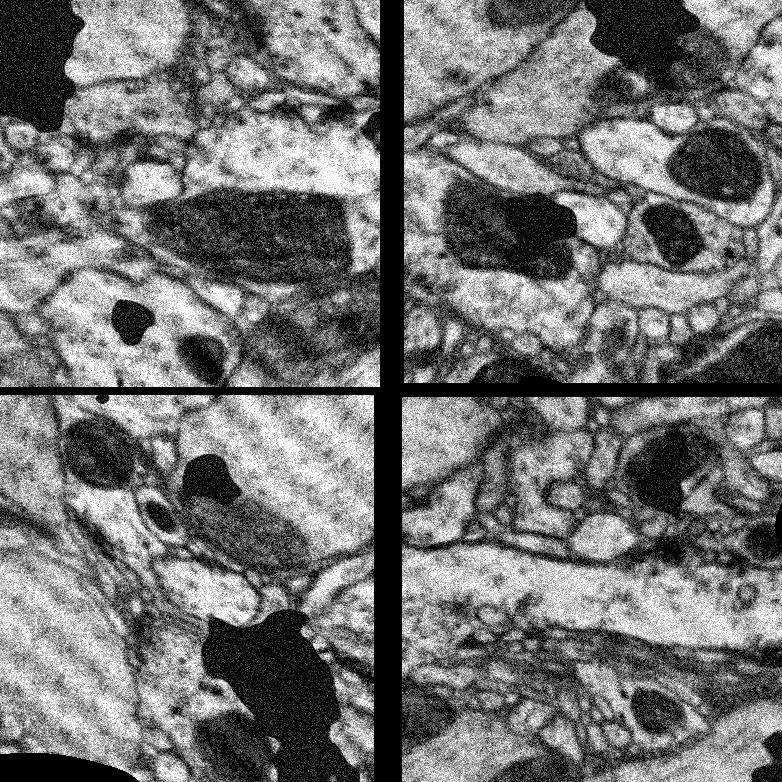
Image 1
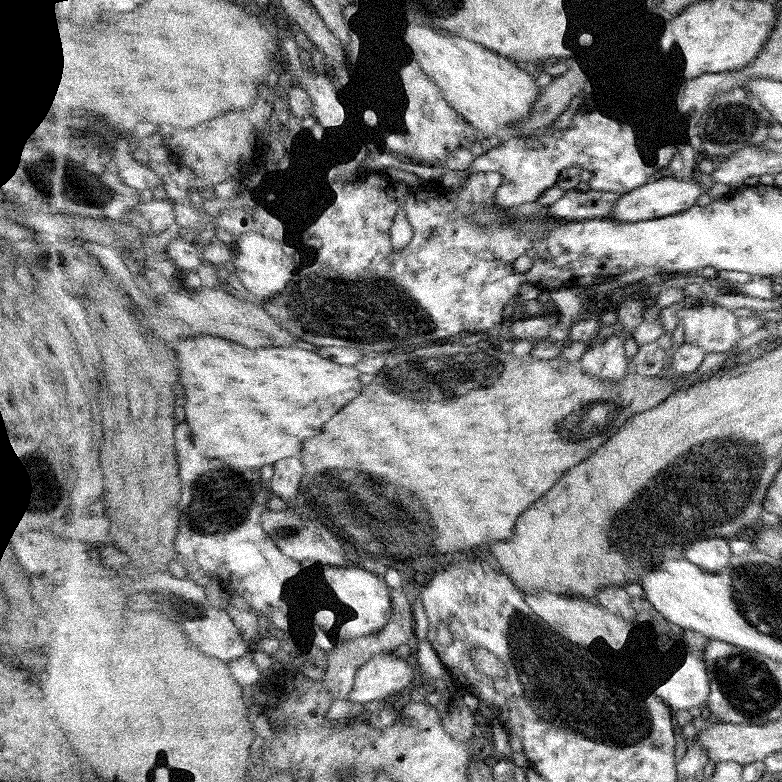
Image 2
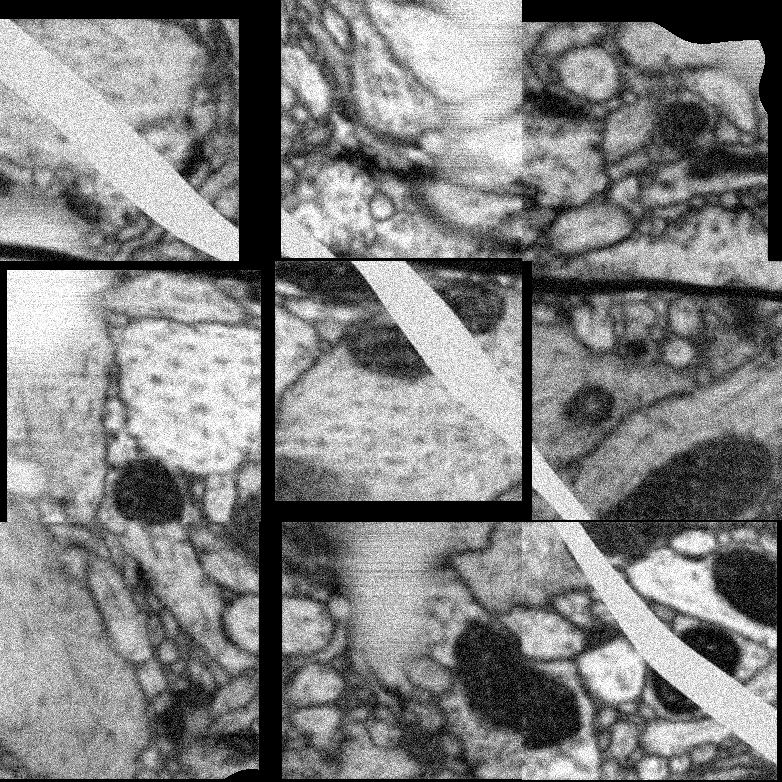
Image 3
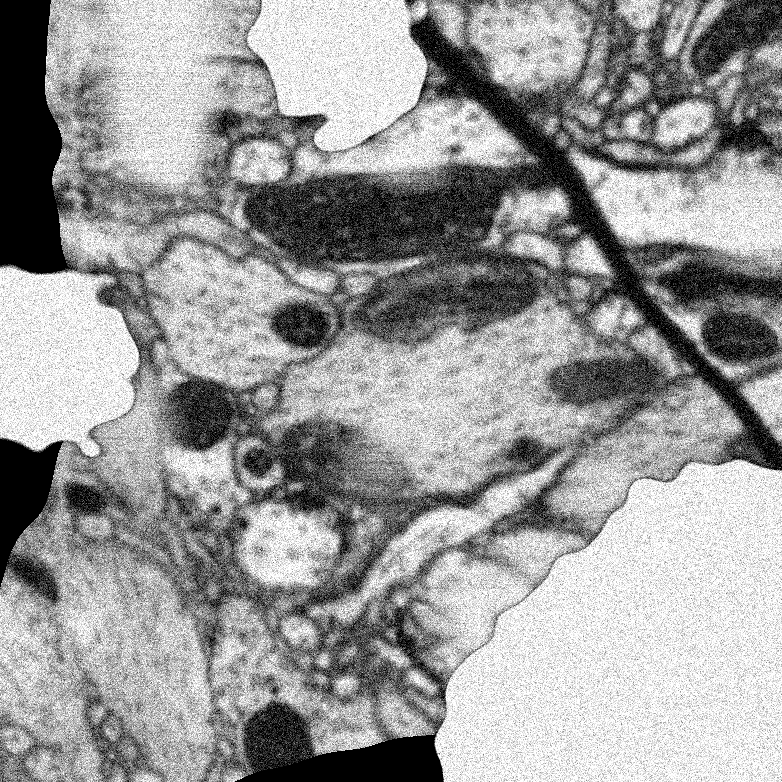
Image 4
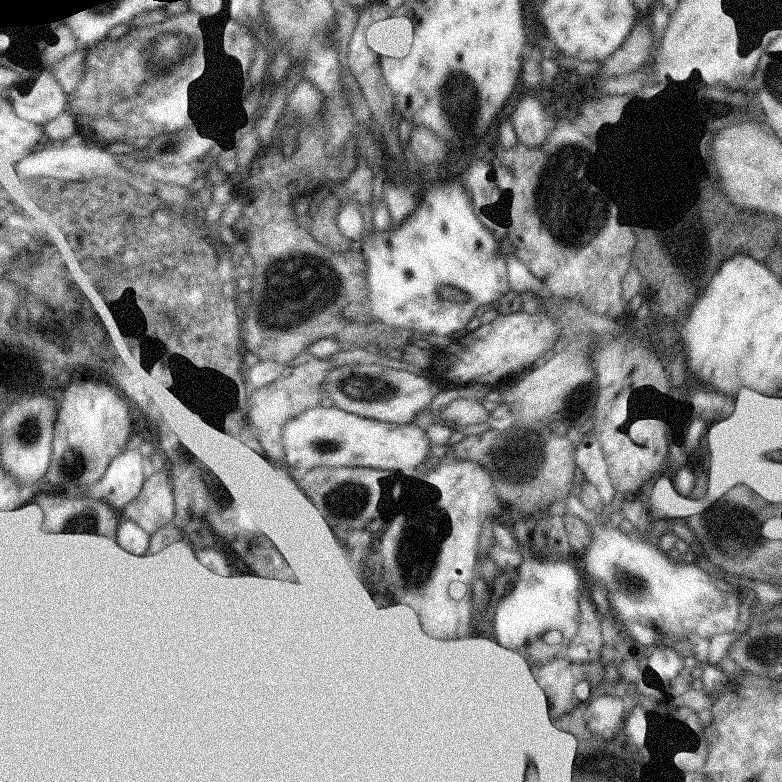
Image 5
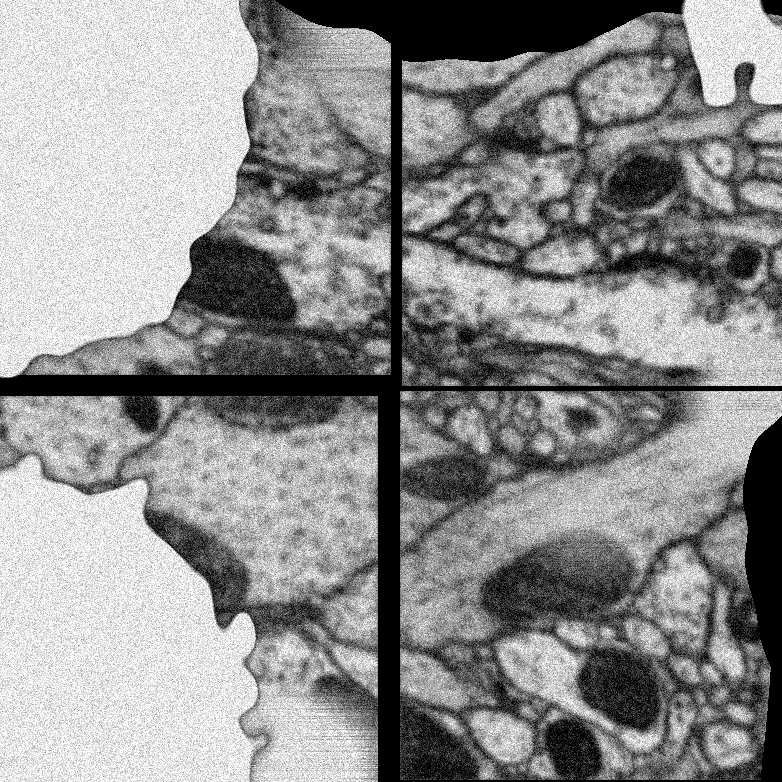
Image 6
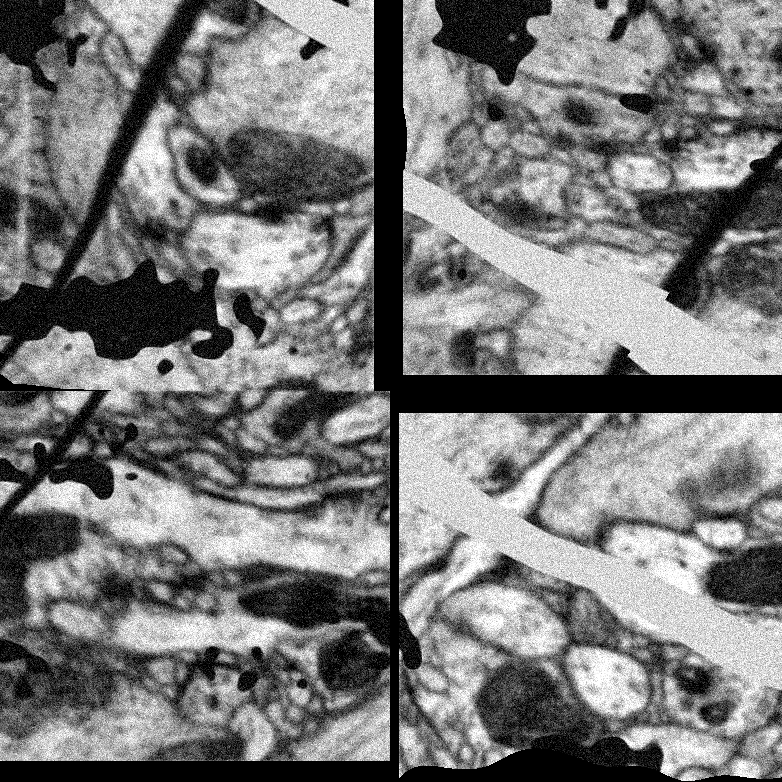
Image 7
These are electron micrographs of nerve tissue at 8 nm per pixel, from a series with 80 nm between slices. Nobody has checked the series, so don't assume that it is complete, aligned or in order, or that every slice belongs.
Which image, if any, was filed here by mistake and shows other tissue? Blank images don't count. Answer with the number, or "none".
5

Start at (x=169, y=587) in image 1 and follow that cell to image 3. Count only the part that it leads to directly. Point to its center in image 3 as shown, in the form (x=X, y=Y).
(x=298, y=627)

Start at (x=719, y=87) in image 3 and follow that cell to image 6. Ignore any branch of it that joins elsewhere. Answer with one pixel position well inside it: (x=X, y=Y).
(x=707, y=190)

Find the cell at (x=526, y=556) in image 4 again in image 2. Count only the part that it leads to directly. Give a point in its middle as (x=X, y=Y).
(x=597, y=628)

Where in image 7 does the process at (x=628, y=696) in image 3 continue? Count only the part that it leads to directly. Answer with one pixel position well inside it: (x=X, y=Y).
(x=610, y=684)

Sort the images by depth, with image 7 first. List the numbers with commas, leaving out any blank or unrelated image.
7, 4, 1, 6, 2, 3

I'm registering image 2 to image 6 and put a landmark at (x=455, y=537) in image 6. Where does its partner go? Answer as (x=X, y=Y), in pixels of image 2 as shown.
(x=584, y=478)

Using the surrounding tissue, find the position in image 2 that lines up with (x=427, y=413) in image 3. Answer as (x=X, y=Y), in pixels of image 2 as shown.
(x=469, y=428)

